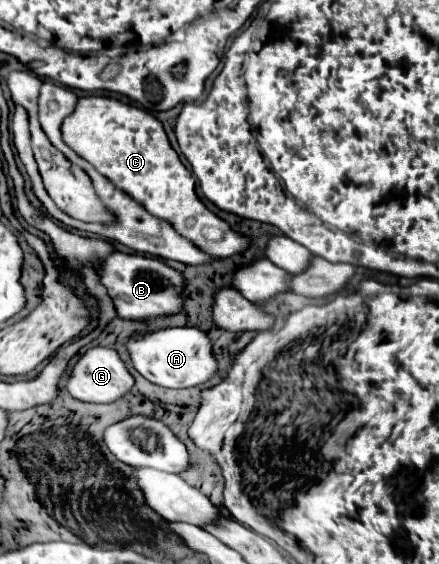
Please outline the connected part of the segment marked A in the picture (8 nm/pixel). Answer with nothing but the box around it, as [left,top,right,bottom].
[127,328,217,388]

